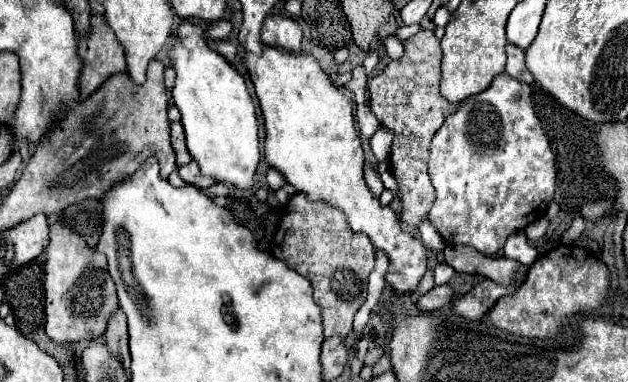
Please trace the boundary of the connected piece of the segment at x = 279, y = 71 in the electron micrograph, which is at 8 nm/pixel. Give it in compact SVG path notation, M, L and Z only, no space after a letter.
M261 45L261 47L263 47L261 55L243 51L241 59L251 75L251 81L257 91L257 99L261 103L261 113L263 113L265 131L267 131L267 137L265 137L267 163L271 167L275 167L277 171L281 171L285 175L287 183L291 183L297 191L307 193L307 197L311 197L311 201L323 199L323 201L335 205L337 209L341 209L347 215L347 223L355 233L367 233L373 247L381 249L389 255L387 283L395 289L395 293L401 295L405 291L413 291L417 287L417 283L421 281L421 277L425 275L427 251L425 251L421 239L415 239L413 235L403 233L391 207L381 207L379 199L375 199L371 195L369 187L365 185L365 181L363 181L365 157L363 157L363 149L361 149L361 137L353 125L349 99L343 95L341 89L337 89L331 83L331 79L327 77L327 73L321 69L321 65L315 61L313 55L309 55L305 51L291 53L291 51L283 51L279 47L269 47L269 45Z

